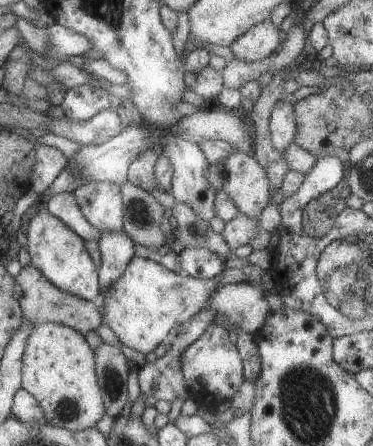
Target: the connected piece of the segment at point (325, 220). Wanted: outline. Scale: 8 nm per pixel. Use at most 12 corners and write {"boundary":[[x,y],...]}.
{"boundary":[[344,178],[303,209],[302,229],[323,238],[348,207]]}

